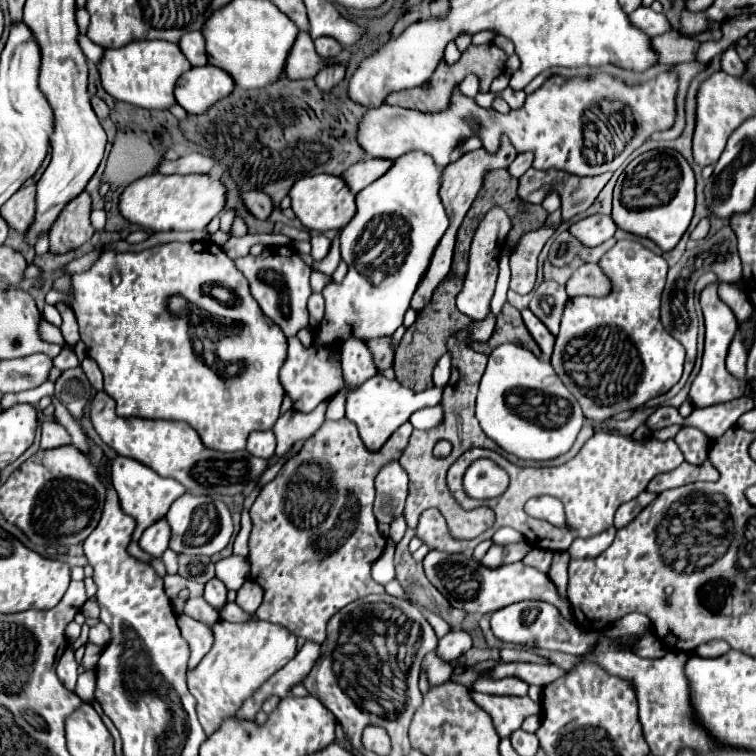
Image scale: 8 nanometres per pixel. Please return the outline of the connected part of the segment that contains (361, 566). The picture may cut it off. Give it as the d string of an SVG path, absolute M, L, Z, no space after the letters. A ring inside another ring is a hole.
M345 417L339 421L325 421L321 429L305 441L303 449L281 467L277 477L261 489L249 511L253 519L253 531L249 537L251 579L265 591L263 603L255 611L259 619L279 623L297 637L323 643L325 625L335 611L365 595L385 593L383 585L375 583L371 577L371 565L385 549L385 537L377 531L373 515L373 479L387 461L399 459L411 431L413 425L409 421L403 423L377 453L369 453L355 423Z

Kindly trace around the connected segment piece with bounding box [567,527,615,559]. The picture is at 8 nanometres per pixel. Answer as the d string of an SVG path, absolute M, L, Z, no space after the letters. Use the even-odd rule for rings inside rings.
M609 527L607 531L591 537L591 539L575 539L567 553L571 555L571 559L593 559L611 545L613 537L615 537L615 527Z

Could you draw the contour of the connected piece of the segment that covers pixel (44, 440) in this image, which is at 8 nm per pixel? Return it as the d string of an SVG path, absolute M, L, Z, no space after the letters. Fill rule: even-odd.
M57 421L41 423L41 449L53 449L53 447L67 445L67 443L71 443L71 439L63 425L59 425Z

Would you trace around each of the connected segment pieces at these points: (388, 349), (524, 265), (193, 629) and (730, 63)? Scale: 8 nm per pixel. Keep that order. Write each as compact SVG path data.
M381 337L381 339L375 339L375 341L367 341L367 347L373 353L373 361L375 361L377 371L393 367L395 347L391 345L391 339L393 337Z
M529 233L527 237L521 239L519 247L511 255L511 289L515 293L527 295L533 289L537 257L551 235L553 233Z
M179 615L177 625L181 629L181 637L187 641L189 649L191 649L189 667L195 667L199 663L199 659L209 651L209 647L213 643L211 625L203 625L203 623L187 617L187 615Z
M729 47L727 51L723 51L723 55L721 55L721 67L723 67L725 73L737 75L737 77L739 77L739 75L743 73L743 69L745 69L743 61L739 59L739 55L737 55L736 49L733 49L733 47Z

